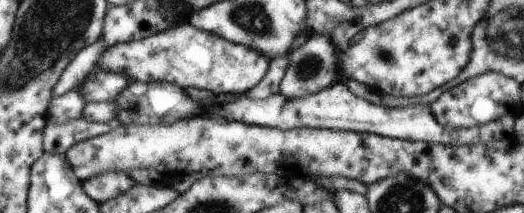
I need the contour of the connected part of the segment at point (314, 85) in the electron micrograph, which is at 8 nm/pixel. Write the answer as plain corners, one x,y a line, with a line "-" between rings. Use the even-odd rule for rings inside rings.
310,32
308,41
300,45
298,49
290,50
288,53
288,65
284,79
280,82
280,91
282,95
290,98
304,98
310,94
317,94
332,85
336,77
336,47
337,43
330,35
324,33

